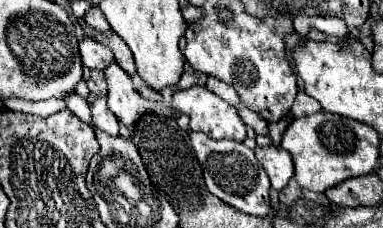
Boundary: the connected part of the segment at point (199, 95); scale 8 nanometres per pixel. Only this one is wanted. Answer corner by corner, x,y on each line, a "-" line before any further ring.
205,86
177,90
173,94
173,110
191,118
193,132
203,132
211,138
233,138
243,142
247,134
237,110

